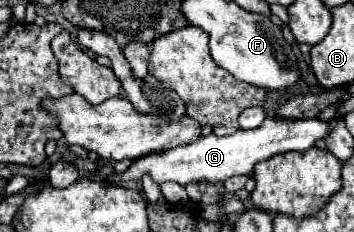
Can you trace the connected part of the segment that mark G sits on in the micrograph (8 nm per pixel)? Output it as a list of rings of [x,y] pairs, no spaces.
[[[267,117],[261,127],[251,131],[237,131],[229,137],[217,137],[215,133],[207,137],[199,137],[197,141],[169,149],[165,153],[151,153],[141,159],[137,159],[123,175],[113,173],[111,183],[121,181],[137,181],[145,173],[151,175],[155,183],[175,181],[179,185],[187,185],[191,181],[207,181],[207,183],[219,183],[233,175],[249,175],[253,171],[253,165],[259,161],[265,161],[277,153],[283,151],[307,151],[313,147],[317,139],[325,139],[325,135],[331,131],[331,125],[327,121],[319,119],[297,119],[297,121],[285,121],[277,117]]]

